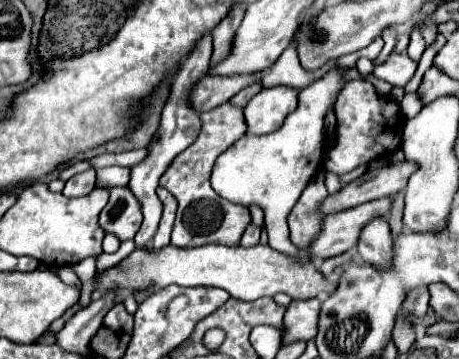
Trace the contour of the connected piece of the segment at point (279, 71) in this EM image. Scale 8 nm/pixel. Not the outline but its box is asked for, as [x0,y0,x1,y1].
[262,39,338,89]

